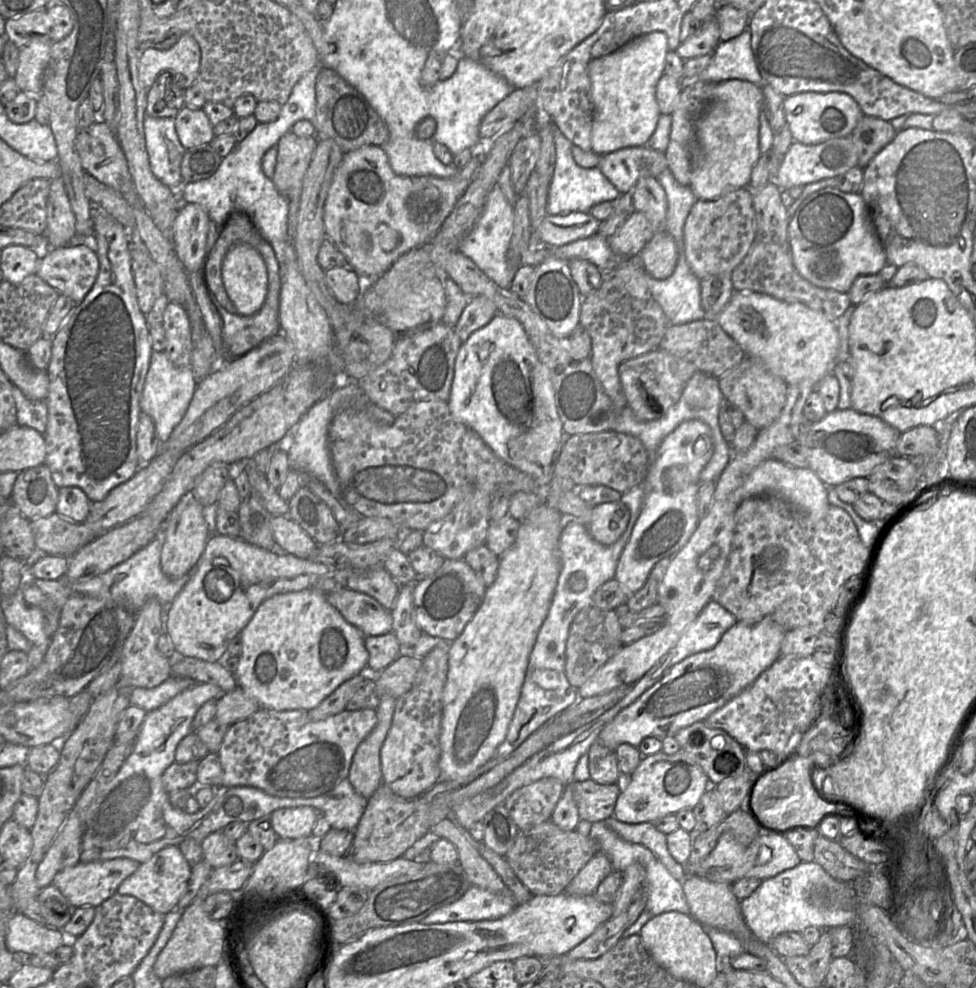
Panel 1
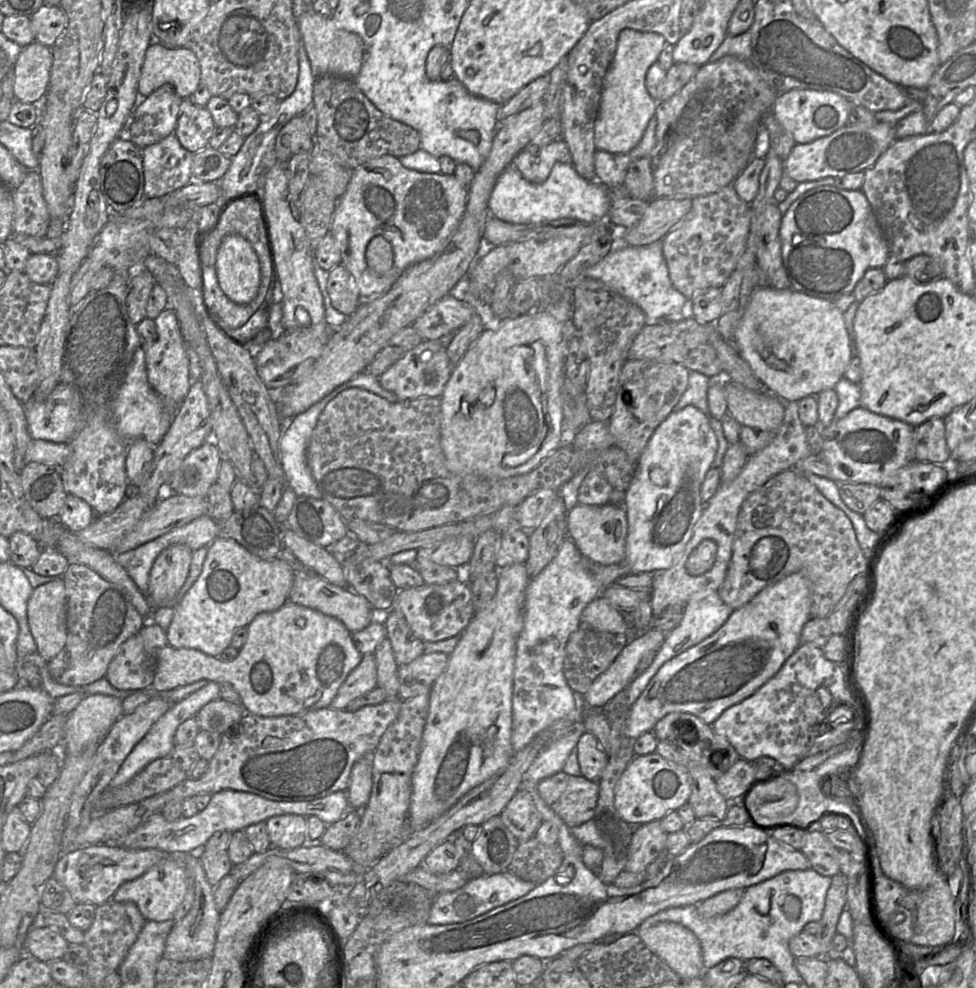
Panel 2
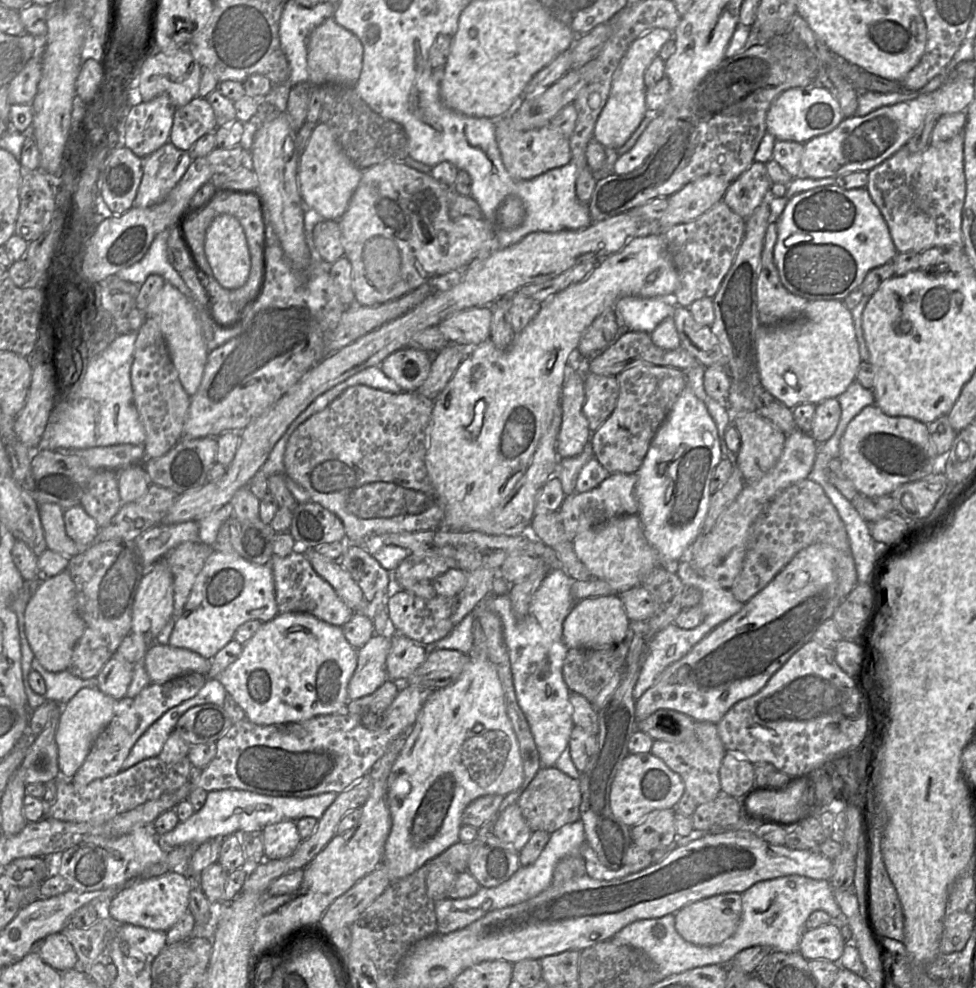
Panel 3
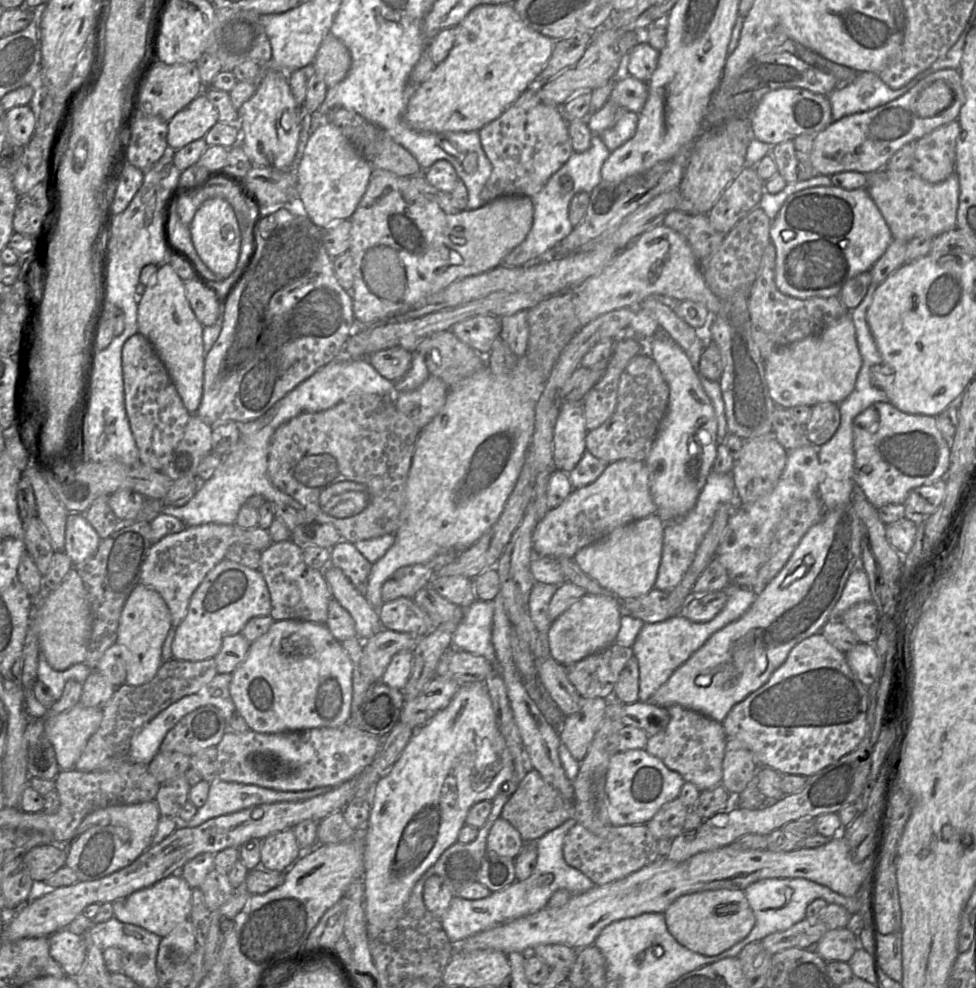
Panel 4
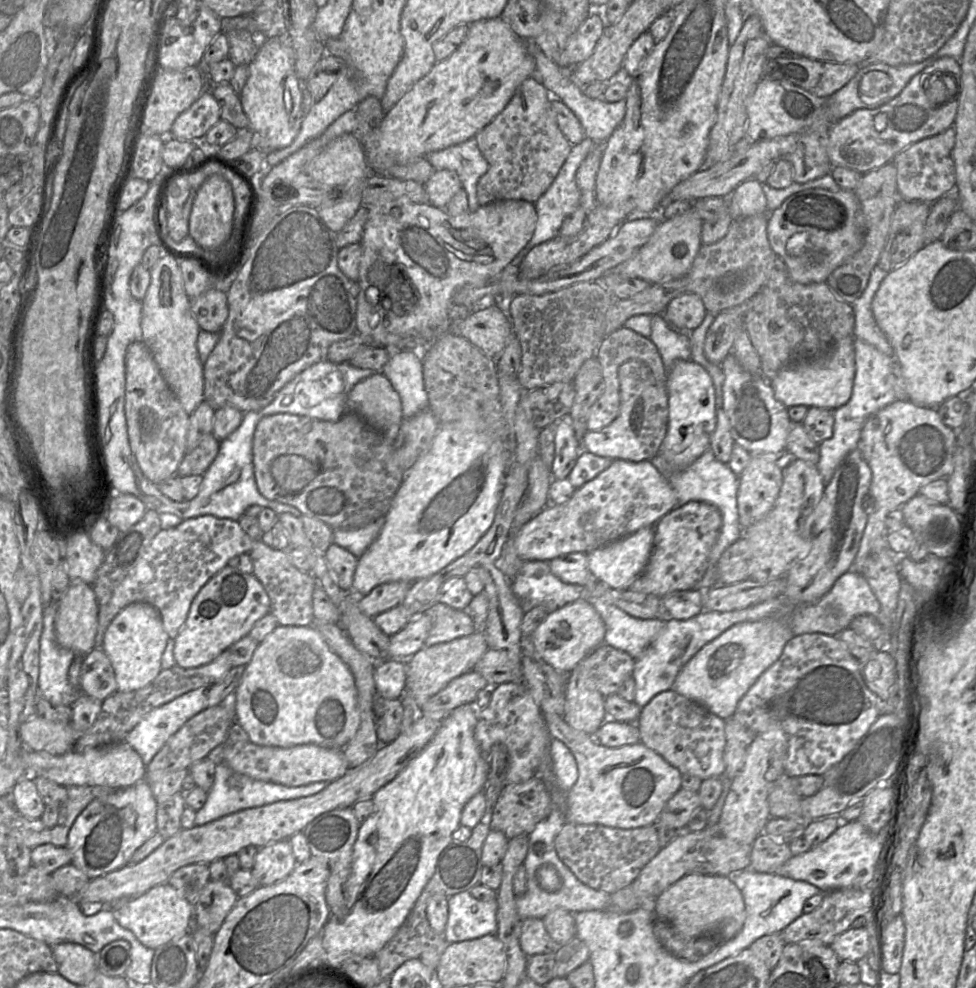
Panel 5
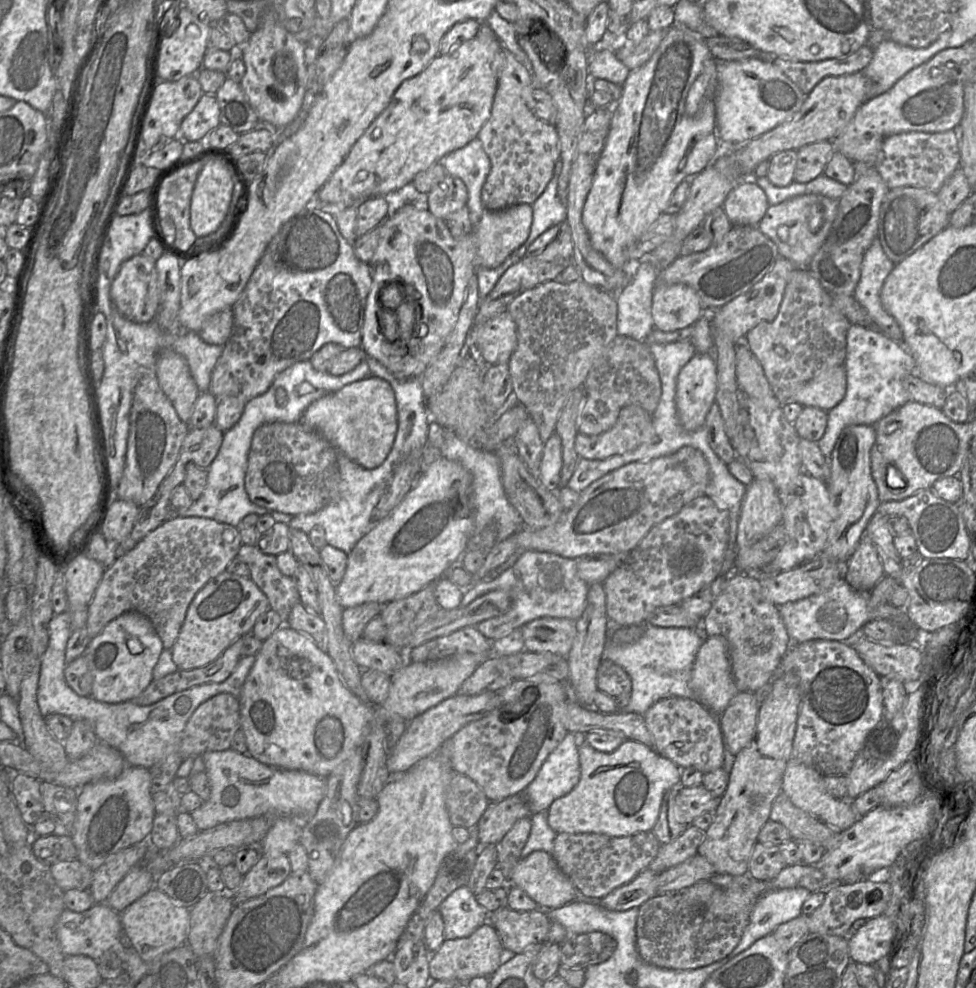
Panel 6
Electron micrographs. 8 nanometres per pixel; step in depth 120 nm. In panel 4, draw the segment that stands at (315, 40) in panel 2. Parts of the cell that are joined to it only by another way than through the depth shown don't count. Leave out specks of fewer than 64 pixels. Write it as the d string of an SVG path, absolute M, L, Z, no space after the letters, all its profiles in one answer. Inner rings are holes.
M331 33L320 45L312 63L315 74L323 77L327 88L345 79L351 67L351 55L347 47Z

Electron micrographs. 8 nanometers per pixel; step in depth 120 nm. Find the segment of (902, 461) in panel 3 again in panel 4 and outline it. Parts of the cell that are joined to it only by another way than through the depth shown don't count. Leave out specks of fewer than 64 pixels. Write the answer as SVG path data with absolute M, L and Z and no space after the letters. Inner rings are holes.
M889 402L870 405L853 421L854 484L864 492L876 508L888 504L904 504L913 489L945 478L950 467L950 441L946 440L936 425L936 418L901 412Z

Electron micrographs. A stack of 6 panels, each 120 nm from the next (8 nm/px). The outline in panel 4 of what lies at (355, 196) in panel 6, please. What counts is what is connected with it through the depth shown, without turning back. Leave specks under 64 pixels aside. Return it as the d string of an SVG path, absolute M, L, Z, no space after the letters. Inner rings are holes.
M510 3L478 5L452 28L456 28L456 39L450 53L418 86L403 114L405 123L414 130L435 134L479 131L502 115L524 91L537 84L558 41L528 27Z

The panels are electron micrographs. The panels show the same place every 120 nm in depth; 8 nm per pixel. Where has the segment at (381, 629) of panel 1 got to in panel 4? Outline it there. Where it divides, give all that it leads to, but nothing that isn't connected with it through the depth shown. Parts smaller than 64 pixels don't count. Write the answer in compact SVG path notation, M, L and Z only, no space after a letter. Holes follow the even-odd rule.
M290 539L273 543L261 552L260 572L262 573L271 597L271 614L273 621L301 620L325 624L328 606L331 601L331 588L323 571L308 566L302 554L302 548Z

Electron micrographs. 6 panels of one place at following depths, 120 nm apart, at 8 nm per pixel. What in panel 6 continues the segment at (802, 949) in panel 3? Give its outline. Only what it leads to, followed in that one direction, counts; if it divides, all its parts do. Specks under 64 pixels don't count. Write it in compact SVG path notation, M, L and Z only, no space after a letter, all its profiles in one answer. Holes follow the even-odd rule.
M881 914L871 919L855 933L848 936L848 951L851 962L873 965L886 957L894 940L894 923Z

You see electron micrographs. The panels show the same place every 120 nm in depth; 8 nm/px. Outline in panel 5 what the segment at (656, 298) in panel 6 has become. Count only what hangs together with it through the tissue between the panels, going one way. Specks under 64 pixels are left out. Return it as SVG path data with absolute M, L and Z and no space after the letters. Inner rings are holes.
M685 292L671 299L662 315L671 326L689 333L702 323L706 309L699 295Z

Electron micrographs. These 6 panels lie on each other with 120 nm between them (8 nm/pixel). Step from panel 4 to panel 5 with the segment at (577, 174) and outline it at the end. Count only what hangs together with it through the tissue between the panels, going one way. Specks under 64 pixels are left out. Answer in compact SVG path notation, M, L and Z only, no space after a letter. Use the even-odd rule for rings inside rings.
M585 137L579 144L572 145L571 150L555 179L544 194L534 203L537 220L531 239L500 274L518 274L519 266L528 252L533 247L554 239L559 233L564 218L579 206L580 191L576 184L575 176L578 167L588 155L594 144L595 143L591 139Z

